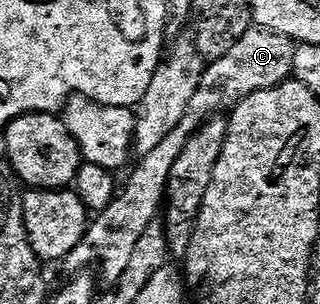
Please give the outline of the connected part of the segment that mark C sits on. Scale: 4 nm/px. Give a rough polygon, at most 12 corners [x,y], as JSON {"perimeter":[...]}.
{"perimeter":[[252,26],[206,65],[181,122],[70,259],[118,285],[173,162],[208,120],[292,79],[296,41]]}

